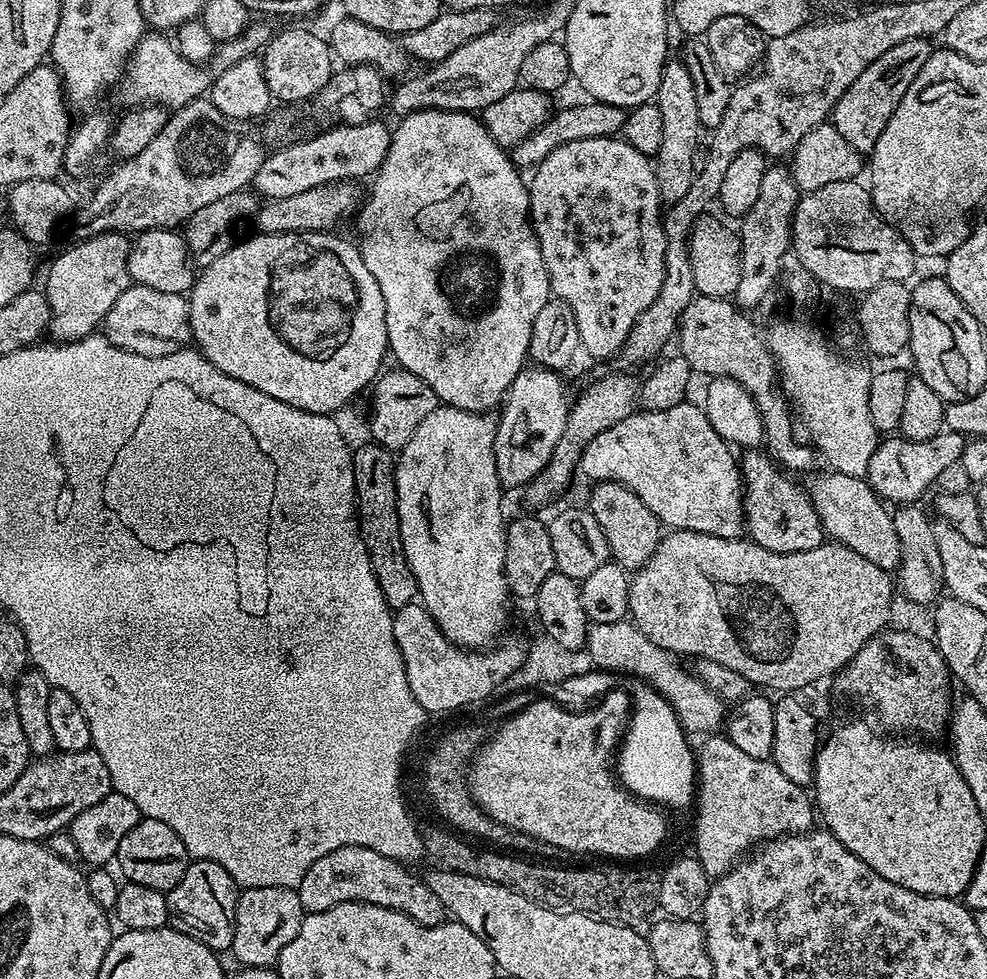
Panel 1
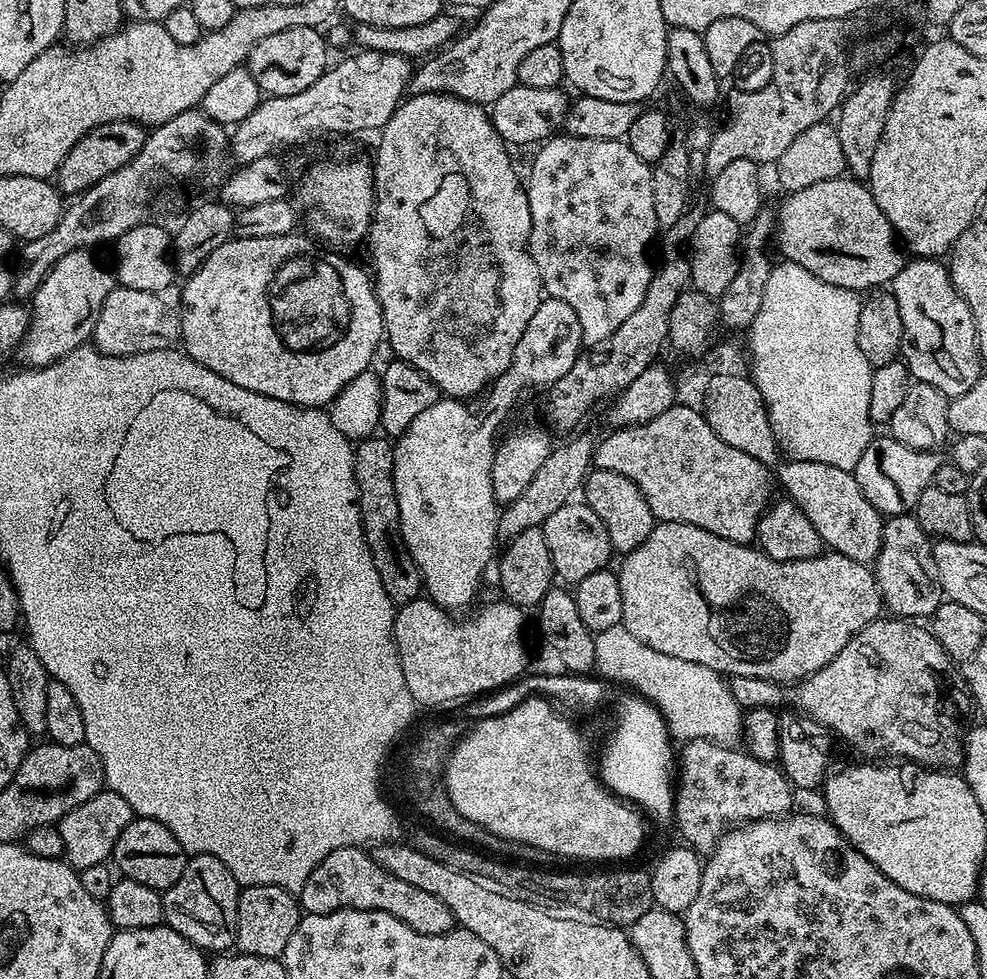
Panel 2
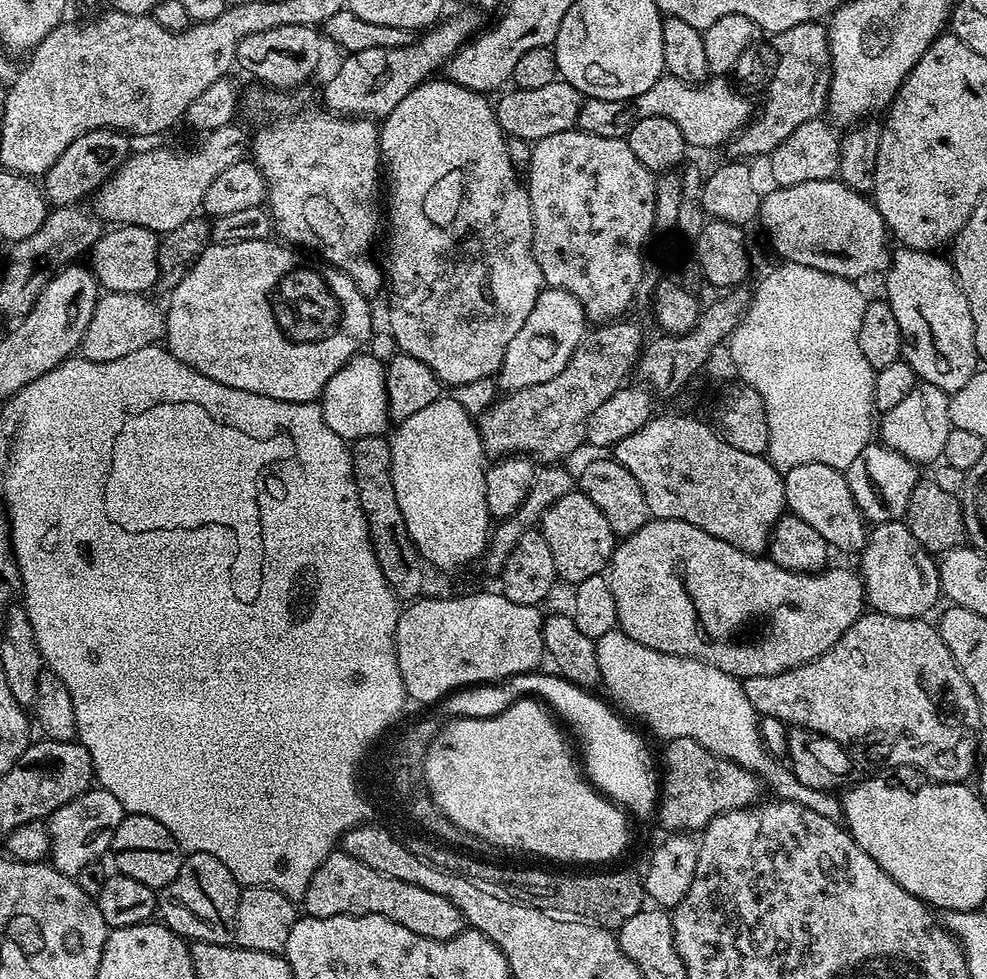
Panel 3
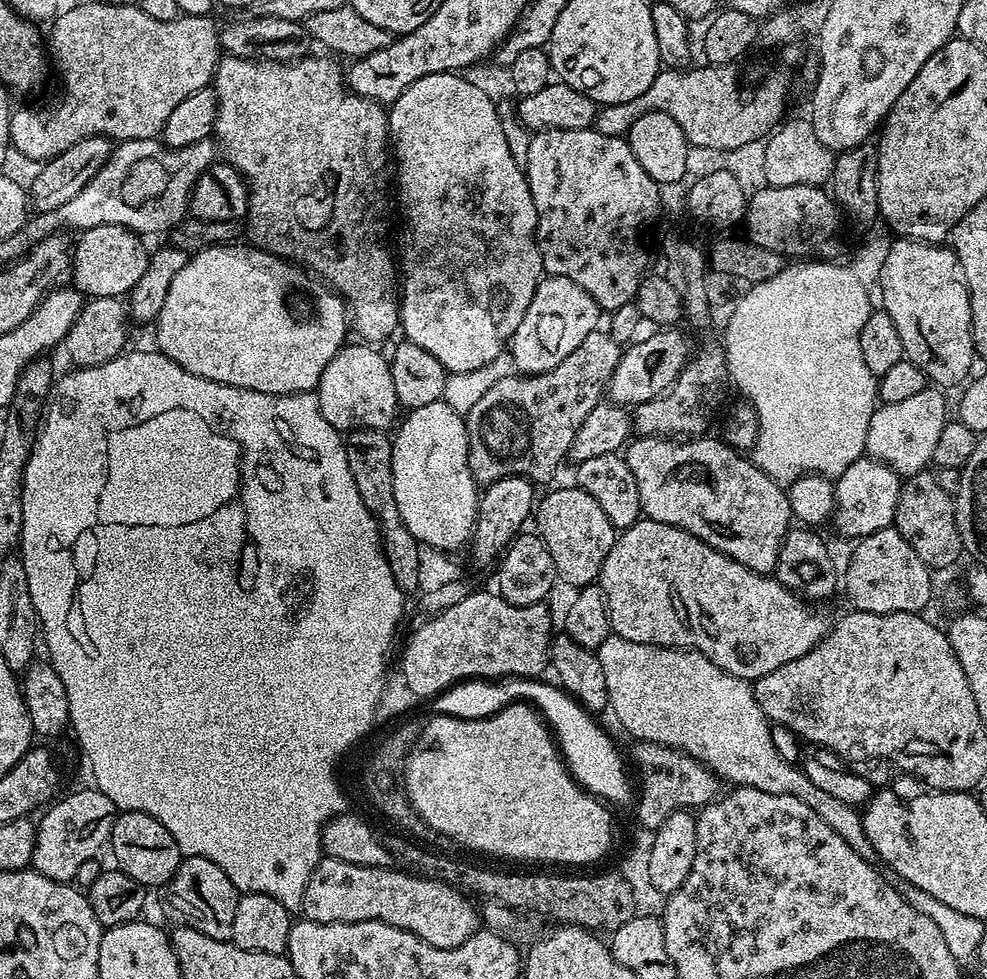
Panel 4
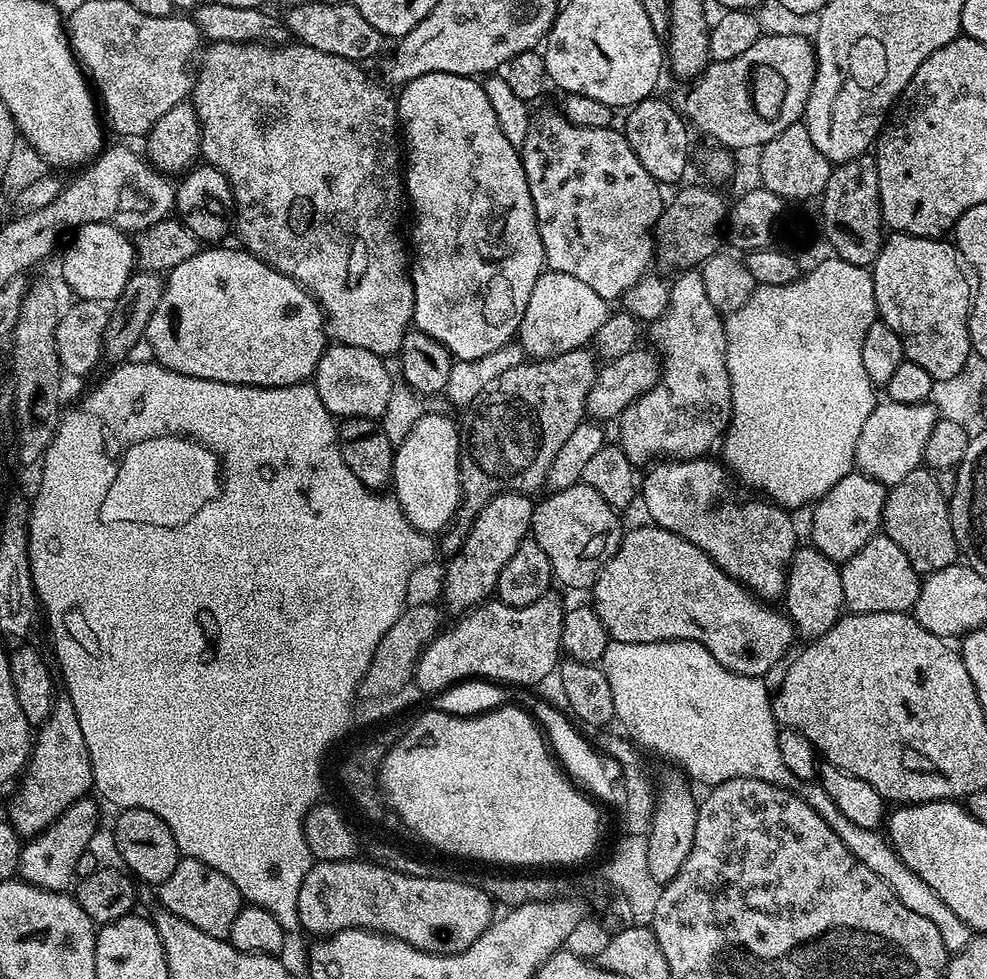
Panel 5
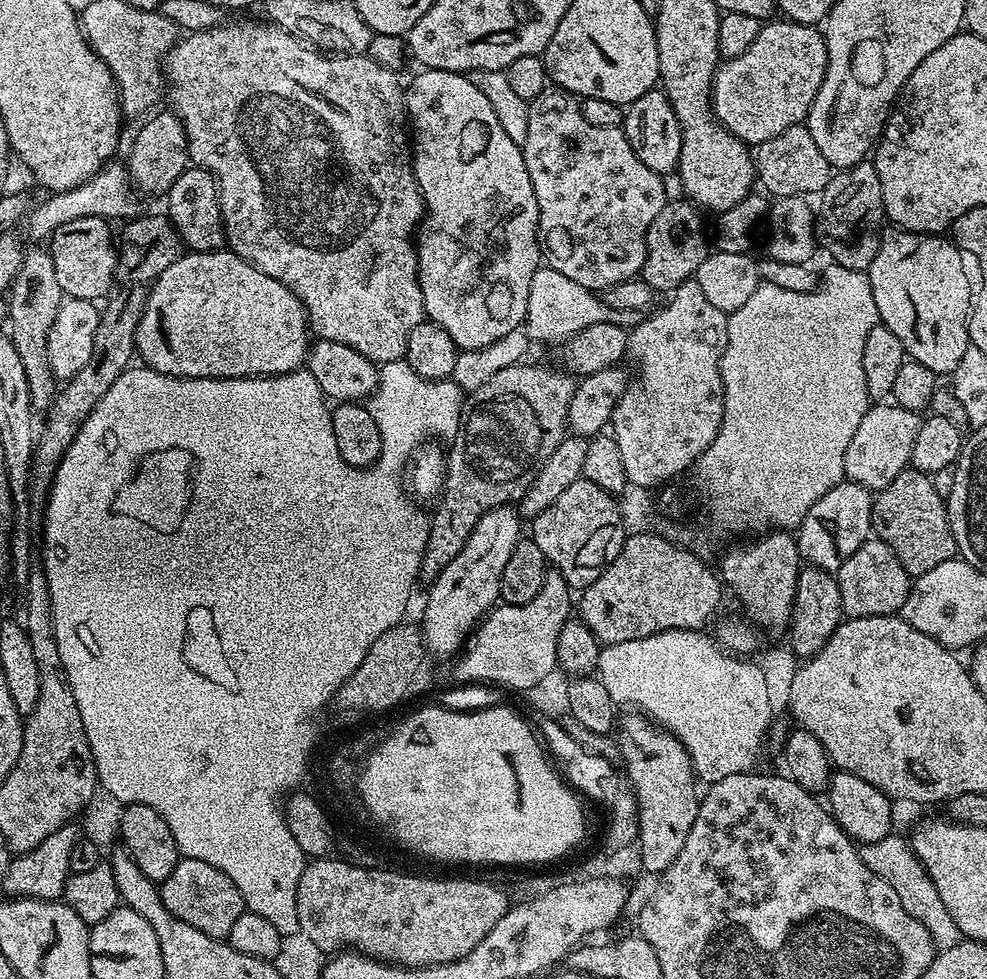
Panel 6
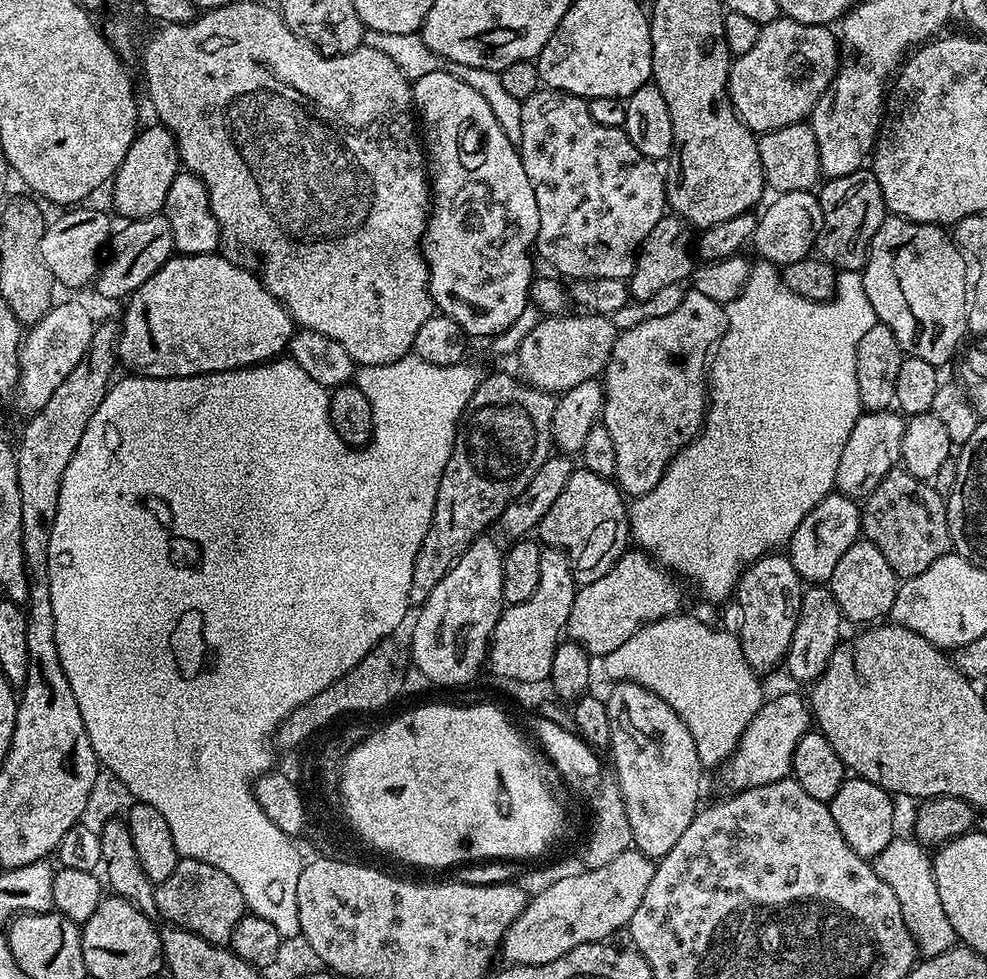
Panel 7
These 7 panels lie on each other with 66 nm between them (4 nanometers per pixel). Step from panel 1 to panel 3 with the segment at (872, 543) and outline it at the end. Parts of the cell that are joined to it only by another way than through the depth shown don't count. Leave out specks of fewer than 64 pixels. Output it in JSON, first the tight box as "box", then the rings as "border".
{"box":[784,463,867,554],"border":[[[803,463],[789,468],[784,477],[784,500],[789,513],[809,523],[833,549],[858,554],[867,540],[867,523],[850,494],[848,479],[841,469],[821,463]]]}

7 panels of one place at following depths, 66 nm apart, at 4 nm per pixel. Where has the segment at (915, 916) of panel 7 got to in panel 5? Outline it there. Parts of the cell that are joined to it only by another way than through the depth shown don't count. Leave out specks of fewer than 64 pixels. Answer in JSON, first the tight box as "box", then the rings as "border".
{"box":[798,782,970,954],"border":[[[819,782],[801,783],[798,795],[820,815],[822,822],[826,822],[830,830],[834,830],[834,834],[838,834],[838,838],[842,838],[842,846],[846,846],[846,850],[850,850],[850,854],[854,854],[854,858],[858,858],[862,866],[870,866],[870,870],[874,870],[874,874],[878,874],[878,878],[882,878],[882,882],[886,882],[886,886],[890,886],[894,894],[898,894],[898,902],[902,902],[902,906],[914,910],[914,914],[922,914],[922,918],[930,918],[930,922],[938,926],[938,934],[942,934],[942,942],[949,954],[958,953],[968,945],[970,929],[961,922],[958,914],[954,914],[954,910],[950,910],[950,906],[946,906],[946,902],[942,902],[942,898],[938,898],[934,890],[930,890],[930,886],[926,886],[926,882],[922,882],[922,878],[918,878],[918,874],[914,874],[914,870],[906,866],[906,862],[902,862],[902,858],[892,849],[892,841],[883,831],[863,828],[850,822],[850,818],[846,818],[846,814],[838,810],[834,798],[826,794]]]}

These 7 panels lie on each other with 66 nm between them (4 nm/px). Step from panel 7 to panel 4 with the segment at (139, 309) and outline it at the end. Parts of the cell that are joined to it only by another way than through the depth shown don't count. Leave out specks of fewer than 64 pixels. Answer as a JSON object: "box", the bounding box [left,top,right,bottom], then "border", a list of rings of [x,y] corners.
{"box":[154,242,350,396],"border":[[[233,242],[231,244],[214,244],[189,255],[186,266],[182,266],[182,270],[178,270],[178,274],[174,274],[174,282],[170,282],[170,290],[166,293],[166,302],[162,302],[162,310],[154,321],[155,328],[155,347],[166,358],[178,362],[178,366],[182,366],[182,370],[186,370],[190,374],[198,374],[202,378],[210,378],[214,382],[222,382],[226,386],[258,390],[262,394],[285,396],[286,394],[310,392],[318,386],[318,382],[322,378],[322,370],[326,370],[330,358],[334,358],[334,354],[338,354],[338,350],[344,347],[349,339],[350,313],[337,292],[332,291],[315,275],[309,274],[301,265],[291,260],[283,260],[281,256],[270,254],[265,248],[255,247],[251,243]]]}

